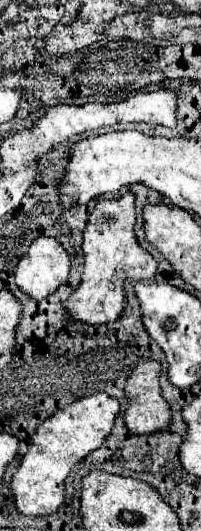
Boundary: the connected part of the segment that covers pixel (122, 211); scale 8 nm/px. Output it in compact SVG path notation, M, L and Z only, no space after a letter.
M126 192L124 196L112 200L100 200L90 212L88 226L84 230L84 242L82 242L82 250L84 250L82 282L74 290L74 294L66 300L68 314L74 320L94 324L94 326L116 322L128 304L124 282L128 278L132 280L152 278L158 272L156 258L138 244L138 238L132 230L134 224L136 224L134 192Z

